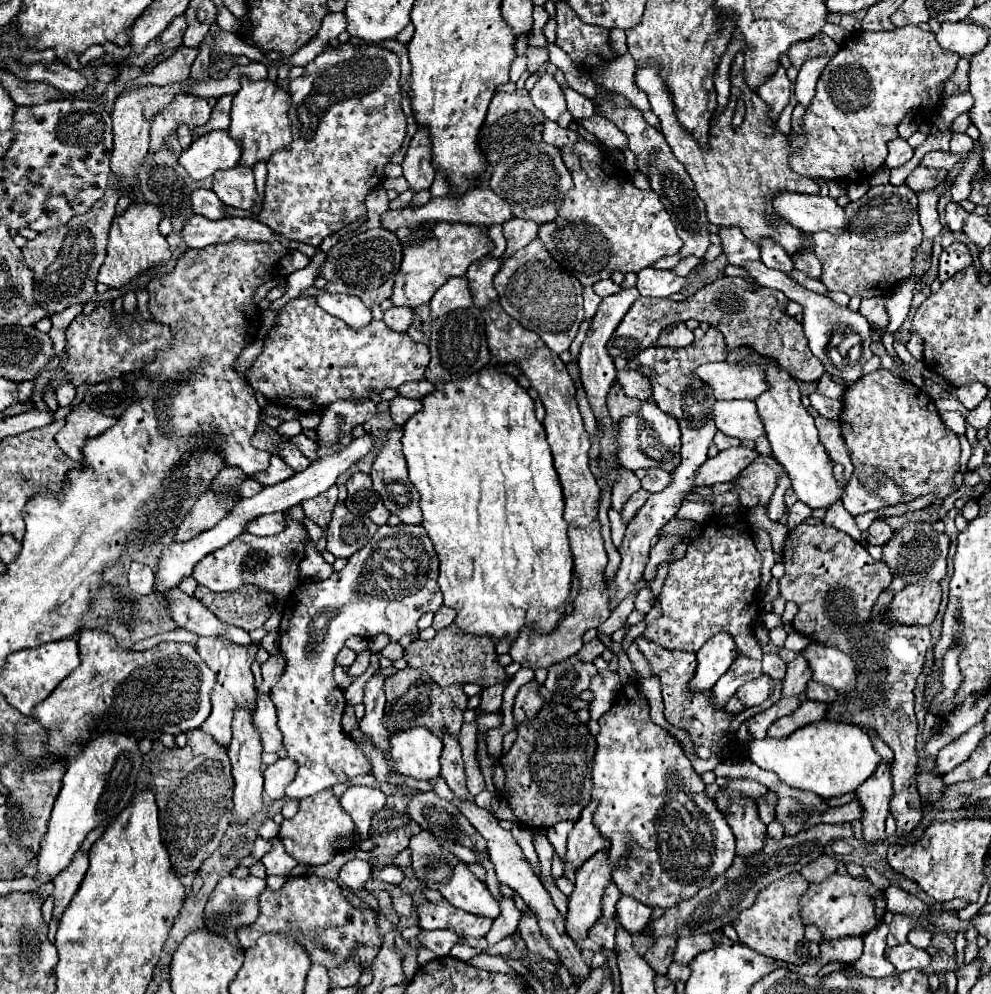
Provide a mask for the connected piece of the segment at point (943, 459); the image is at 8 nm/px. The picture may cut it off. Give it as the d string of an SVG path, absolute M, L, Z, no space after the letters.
M878 368L876 372L870 372L862 378L860 384L856 384L852 390L846 390L848 398L844 400L842 410L842 432L846 440L846 448L850 452L852 464L872 464L884 470L892 482L896 482L906 494L910 496L922 496L928 492L938 492L938 498L934 502L940 502L952 492L954 486L954 474L960 468L960 440L958 436L942 422L938 408L934 400L918 386L910 384L908 380L902 380L894 376L890 370Z

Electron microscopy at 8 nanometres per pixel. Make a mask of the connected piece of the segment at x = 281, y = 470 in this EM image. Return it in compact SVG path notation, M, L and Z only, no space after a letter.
M274 454L274 456L270 458L270 466L268 466L264 472L254 474L252 480L260 482L262 486L272 486L272 484L278 484L278 482L288 480L292 472L294 472L294 470L290 470L290 468L284 464L284 460Z

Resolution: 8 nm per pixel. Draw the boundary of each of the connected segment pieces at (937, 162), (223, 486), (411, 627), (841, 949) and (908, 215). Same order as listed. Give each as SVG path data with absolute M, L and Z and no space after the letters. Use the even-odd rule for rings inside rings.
M928 152L922 158L924 166L936 166L936 168L944 168L944 170L952 170L956 164L964 162L968 154L952 154L952 152Z
M222 468L210 482L208 490L212 492L222 492L222 494L230 494L232 496L232 504L240 502L240 484L246 480L248 476L240 470L240 468Z
M400 524L400 526L390 526L390 528L388 528L388 526L380 526L380 528L376 530L376 534L372 536L372 540L370 540L362 550L358 550L358 552L348 560L348 564L346 564L340 572L334 572L334 574L332 574L328 580L324 580L324 582L302 580L302 582L296 586L296 590L290 594L290 598L288 598L286 604L284 604L284 606L288 606L288 608L284 608L284 616L282 616L282 622L280 622L280 638L278 638L280 654L282 654L284 660L286 660L286 668L284 668L282 678L280 678L280 680L272 686L272 690L270 690L270 700L274 702L276 714L278 714L278 728L280 728L282 736L284 736L284 748L286 748L286 752L288 752L288 758L292 758L292 760L298 764L296 778L294 778L292 784L286 788L286 796L288 796L288 798L302 800L302 798L306 798L306 796L312 796L312 794L324 790L324 788L332 788L332 786L336 786L336 784L340 784L340 782L346 782L346 780L352 780L352 778L356 778L356 776L362 776L362 774L370 774L370 772L372 772L370 760L368 760L368 758L364 756L364 752L356 746L356 742L354 742L352 738L348 738L348 734L346 734L346 732L342 730L342 726L340 726L340 718L342 718L342 714L344 714L346 700L344 700L344 692L338 688L338 684L334 682L334 676L332 676L334 660L336 660L336 654L340 652L340 648L344 646L346 638L350 638L350 636L374 638L376 634L382 634L382 632L384 632L384 634L388 634L394 642L398 642L400 636L404 636L404 634L410 634L410 632L416 634L416 632L418 632L416 622L420 620L420 616L426 614L426 612L436 612L436 610L442 606L442 592L440 592L440 588L438 588L438 584L436 584L436 578L438 578L438 556L436 556L434 548L432 548L432 542L430 542L430 538L428 538L424 526L420 526L420 524L416 524L416 526L412 526L412 524ZM372 588L378 588L378 596L372 594L372 592L374 592Z
M846 936L838 940L822 940L820 942L820 954L818 958L806 962L804 966L792 966L786 964L786 968L800 972L800 974L818 974L826 964L840 960L840 962L854 962L862 954L862 938L860 936Z
M874 186L870 188L860 200L848 202L844 208L846 212L846 226L844 232L832 238L830 232L818 232L814 234L814 252L818 260L822 262L822 276L820 282L830 292L844 292L848 296L858 298L872 298L872 296L888 296L892 292L890 286L896 286L912 272L912 254L916 246L922 242L922 230L920 222L916 218L916 194L908 186Z

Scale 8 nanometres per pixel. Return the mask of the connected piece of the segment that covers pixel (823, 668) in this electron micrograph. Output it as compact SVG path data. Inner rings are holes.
M808 644L802 654L816 682L844 692L856 684L856 666L848 654L820 644Z

